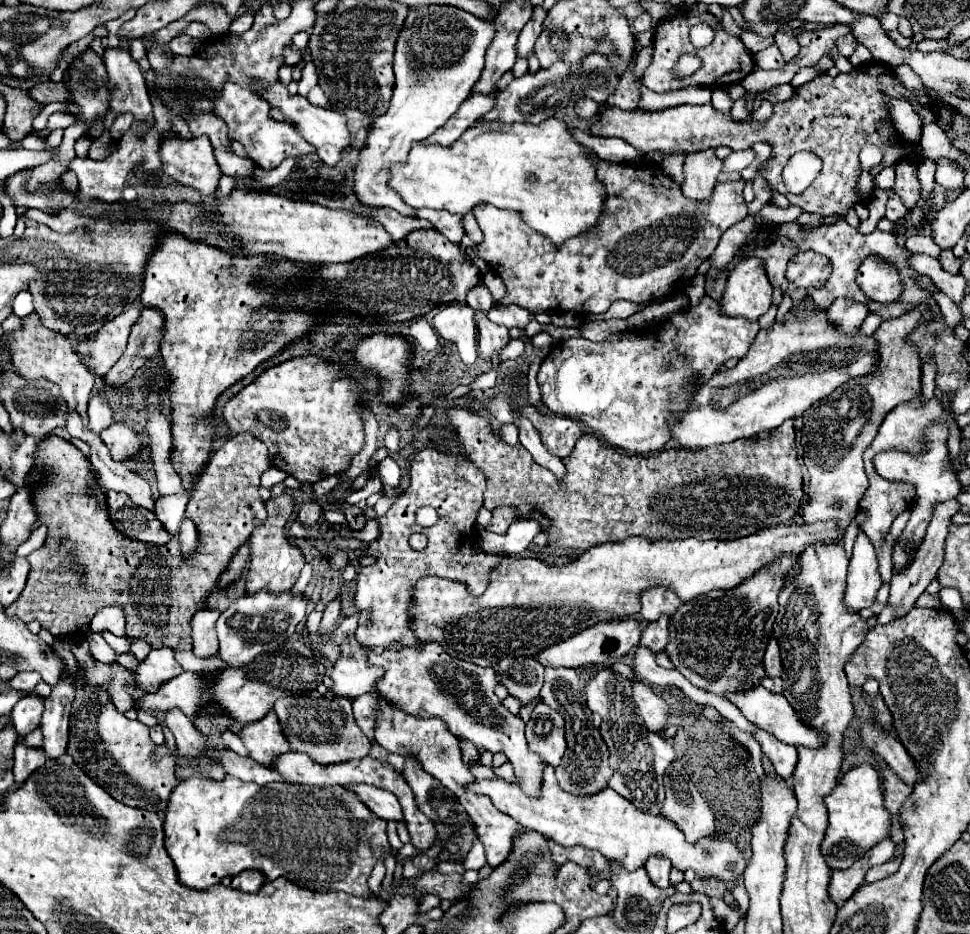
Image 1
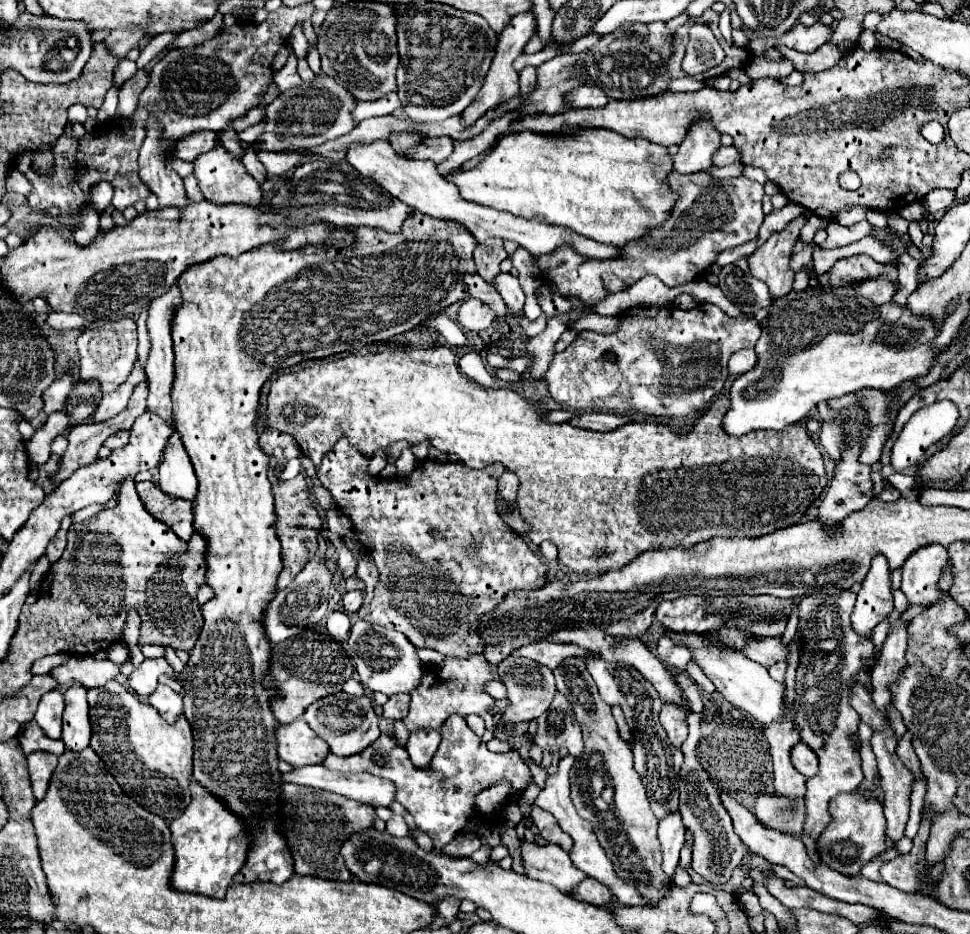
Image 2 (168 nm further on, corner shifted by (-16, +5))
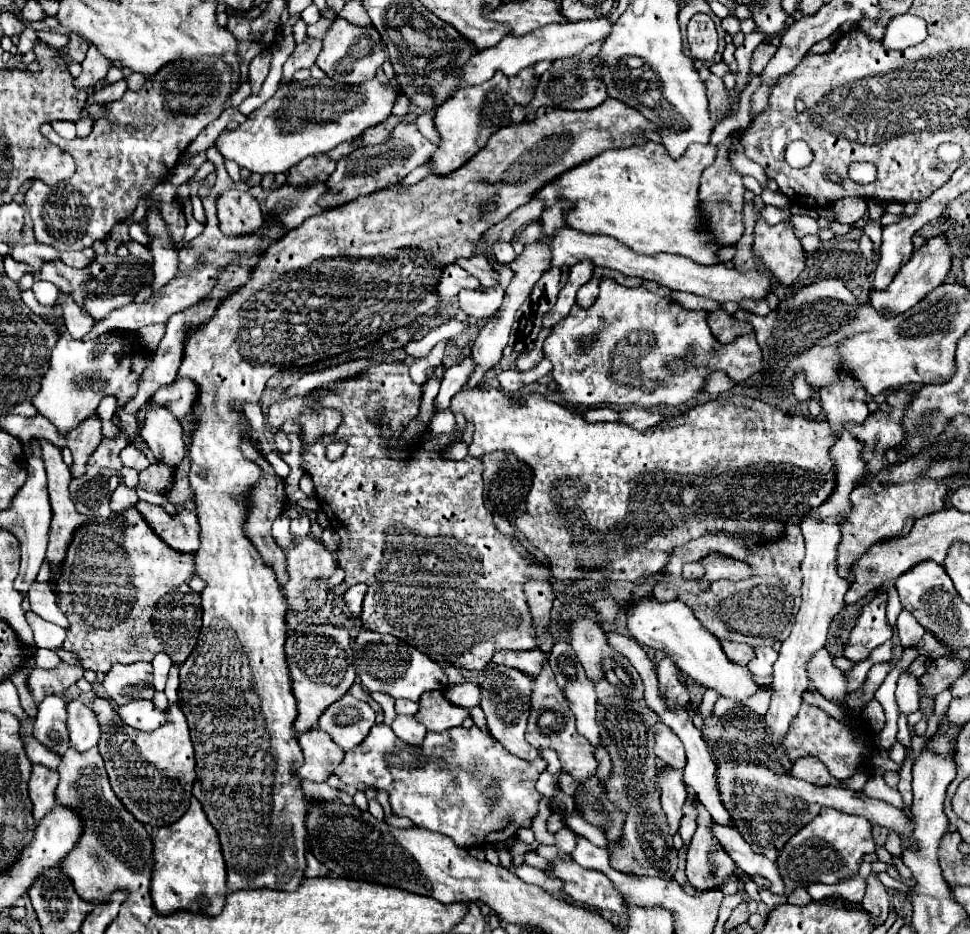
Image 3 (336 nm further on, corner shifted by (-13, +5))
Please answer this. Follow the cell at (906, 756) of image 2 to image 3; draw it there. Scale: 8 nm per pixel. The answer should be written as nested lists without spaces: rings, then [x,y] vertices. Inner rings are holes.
[[[905,667],[897,681],[897,705],[899,711],[911,715],[919,709],[919,683],[917,677],[909,675],[909,667]]]

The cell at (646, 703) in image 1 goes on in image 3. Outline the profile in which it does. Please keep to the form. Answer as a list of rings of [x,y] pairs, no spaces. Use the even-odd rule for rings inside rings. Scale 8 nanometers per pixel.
[[[657,723],[657,735],[655,735],[655,755],[659,759],[663,759],[667,765],[675,767],[675,769],[683,769],[685,767],[685,749],[683,743],[675,737],[675,733],[671,729],[667,729],[667,725]]]

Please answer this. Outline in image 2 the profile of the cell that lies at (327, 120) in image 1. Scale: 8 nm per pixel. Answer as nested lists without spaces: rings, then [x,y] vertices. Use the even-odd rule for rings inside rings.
[[[372,141],[372,143],[354,143],[352,147],[348,147],[346,153],[346,161],[362,175],[374,179],[378,185],[382,185],[386,191],[390,191],[394,197],[398,197],[400,201],[404,201],[406,205],[410,205],[412,209],[426,213],[430,217],[436,219],[446,219],[446,221],[456,221],[460,225],[464,225],[472,237],[480,243],[486,241],[490,237],[500,237],[500,239],[512,239],[516,241],[520,247],[524,247],[528,253],[532,255],[542,255],[542,253],[550,253],[558,247],[562,247],[564,243],[572,245],[580,255],[588,257],[588,259],[612,259],[620,255],[620,249],[614,245],[604,245],[586,237],[580,237],[578,233],[566,229],[566,227],[556,227],[556,225],[548,225],[540,219],[524,219],[524,217],[516,217],[512,213],[504,213],[498,209],[488,209],[484,205],[476,205],[472,201],[466,201],[458,195],[456,185],[452,185],[450,181],[446,181],[440,173],[438,173],[438,165],[434,161],[416,161],[416,159],[402,159],[398,157],[388,141]]]

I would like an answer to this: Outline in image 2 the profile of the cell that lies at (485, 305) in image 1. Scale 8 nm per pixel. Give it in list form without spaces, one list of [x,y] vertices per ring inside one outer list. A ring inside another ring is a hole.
[[[488,239],[484,243],[478,243],[478,247],[474,251],[474,261],[476,261],[476,267],[478,267],[478,275],[492,285],[494,285],[496,275],[500,275],[498,265],[500,265],[502,259],[506,259],[506,251],[502,247],[502,241]]]

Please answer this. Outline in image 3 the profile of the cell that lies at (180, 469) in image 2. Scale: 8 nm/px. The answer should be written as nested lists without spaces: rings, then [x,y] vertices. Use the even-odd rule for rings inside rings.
[[[157,403],[147,405],[141,437],[145,439],[153,455],[159,457],[163,463],[177,467],[183,461],[185,447],[183,447],[181,423],[163,405],[157,405]]]

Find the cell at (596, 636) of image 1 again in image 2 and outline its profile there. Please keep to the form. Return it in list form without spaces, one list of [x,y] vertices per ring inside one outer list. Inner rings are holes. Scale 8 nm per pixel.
[[[552,641],[524,645],[524,647],[516,649],[516,653],[512,653],[512,655],[528,657],[542,665],[548,665],[550,669],[556,669],[568,657],[584,657],[584,659],[594,657],[592,653],[588,653],[588,649],[580,649],[580,645],[560,645],[560,643],[552,643]]]

